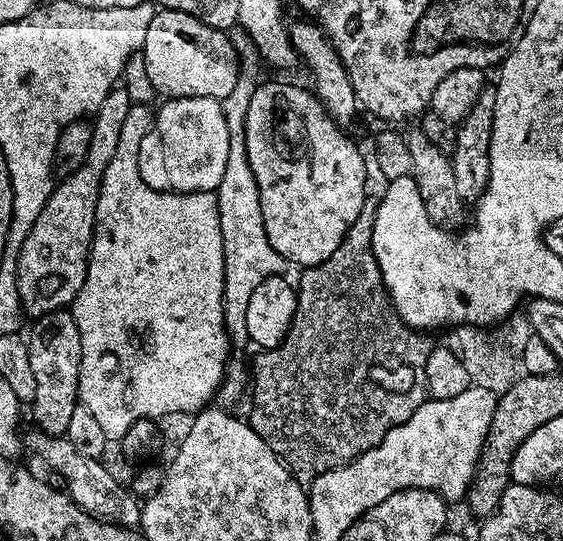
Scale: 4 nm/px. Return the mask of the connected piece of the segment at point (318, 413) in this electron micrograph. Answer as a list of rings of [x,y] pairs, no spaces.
[[[366,199],[356,222],[352,222],[352,226],[348,226],[348,234],[344,234],[340,246],[336,246],[334,253],[324,262],[301,269],[302,277],[299,278],[298,282],[296,281],[295,314],[286,337],[275,348],[259,351],[257,353],[259,356],[254,360],[254,368],[252,364],[254,405],[250,408],[248,423],[251,428],[256,430],[256,434],[260,434],[260,438],[267,446],[278,455],[278,459],[289,468],[293,476],[306,486],[311,485],[318,475],[334,468],[344,467],[366,451],[372,450],[390,430],[408,422],[413,412],[428,399],[425,362],[428,361],[432,345],[430,345],[430,340],[426,337],[429,335],[425,331],[409,328],[402,321],[400,314],[394,308],[394,303],[390,301],[390,293],[386,291],[386,283],[382,277],[378,259],[374,257],[372,234],[374,233],[374,219],[377,209],[378,205],[373,199]]]

